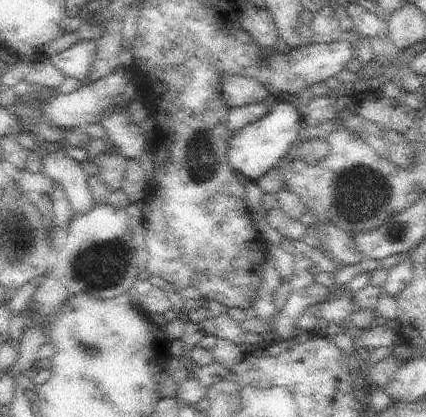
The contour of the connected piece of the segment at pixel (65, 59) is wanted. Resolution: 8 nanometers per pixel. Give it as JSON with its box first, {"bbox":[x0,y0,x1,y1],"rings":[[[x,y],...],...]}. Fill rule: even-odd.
{"bbox":[50,40,96,85],"rings":[[[96,40],[78,41],[72,47],[57,53],[50,59],[66,74],[66,77],[76,78],[81,85],[90,85],[89,78],[93,75],[96,50]]]}

